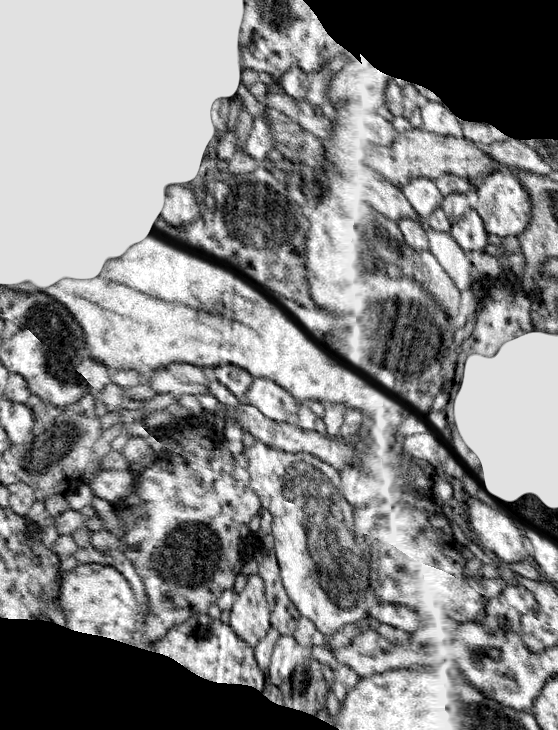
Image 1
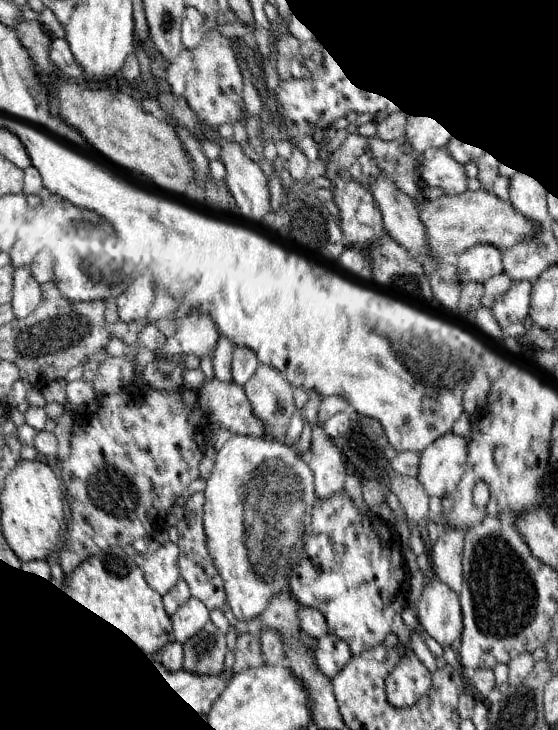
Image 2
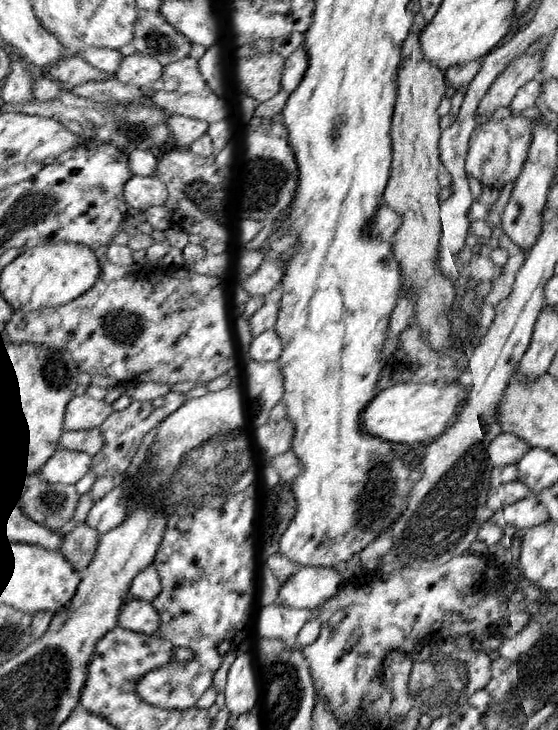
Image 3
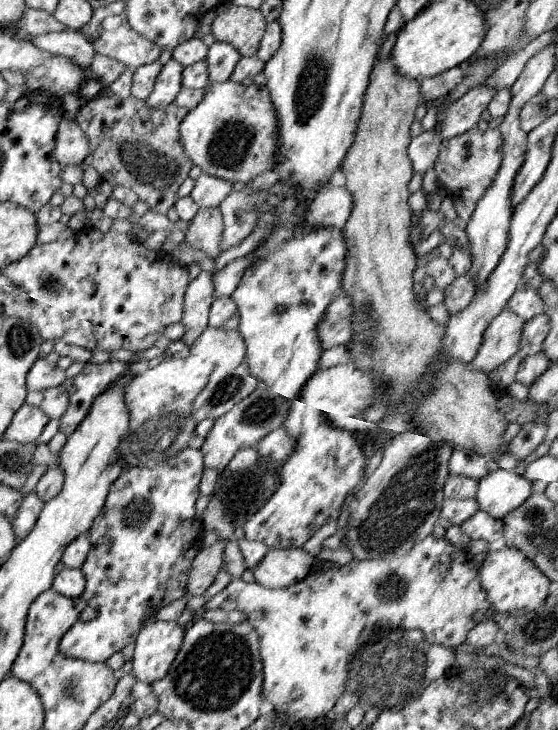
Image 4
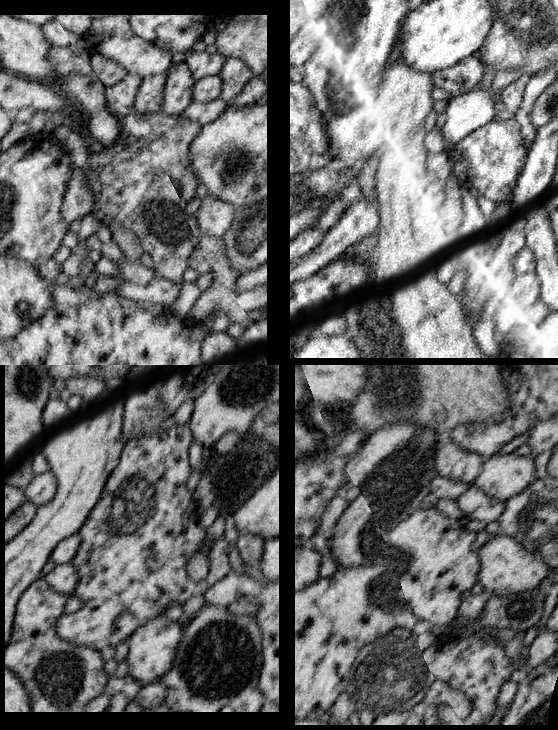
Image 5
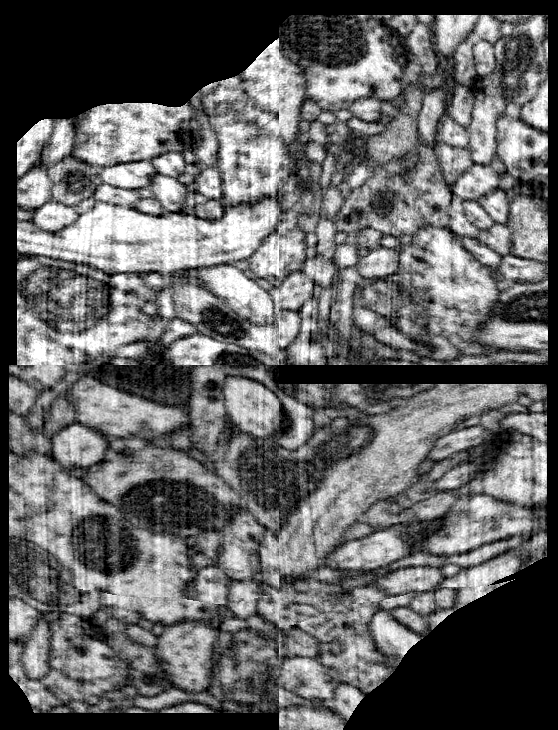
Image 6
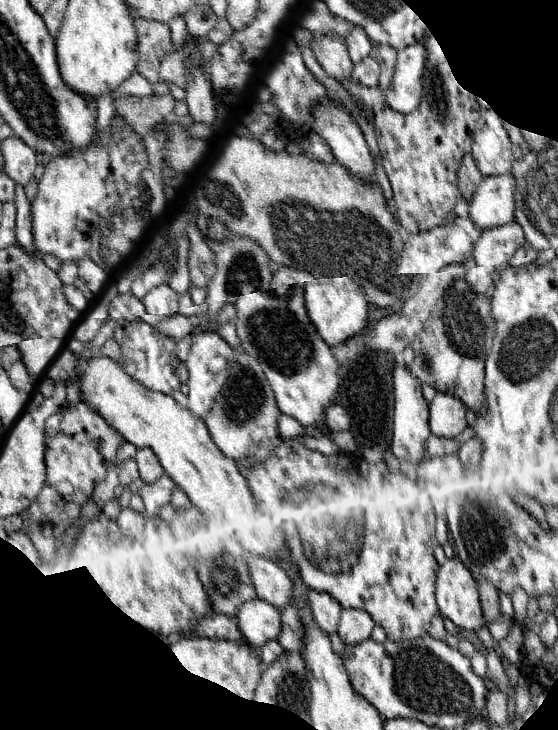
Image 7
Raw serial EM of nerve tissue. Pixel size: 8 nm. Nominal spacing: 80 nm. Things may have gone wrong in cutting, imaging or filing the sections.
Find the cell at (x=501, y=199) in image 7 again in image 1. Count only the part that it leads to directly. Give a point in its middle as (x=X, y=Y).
(x=423, y=195)

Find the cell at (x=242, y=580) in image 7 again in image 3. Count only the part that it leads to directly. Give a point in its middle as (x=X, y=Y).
(x=50, y=505)

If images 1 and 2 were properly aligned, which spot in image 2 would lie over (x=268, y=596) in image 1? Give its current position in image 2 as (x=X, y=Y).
(x=186, y=561)

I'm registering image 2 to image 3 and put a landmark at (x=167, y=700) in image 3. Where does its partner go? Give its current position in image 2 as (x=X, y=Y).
(x=408, y=691)

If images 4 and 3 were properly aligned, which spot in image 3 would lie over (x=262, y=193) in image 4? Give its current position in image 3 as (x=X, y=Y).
(x=298, y=225)

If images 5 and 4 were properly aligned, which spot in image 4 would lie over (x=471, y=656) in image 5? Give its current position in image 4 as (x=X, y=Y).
(x=485, y=682)

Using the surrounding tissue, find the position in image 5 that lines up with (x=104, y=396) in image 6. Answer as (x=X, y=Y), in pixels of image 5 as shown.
(x=254, y=514)

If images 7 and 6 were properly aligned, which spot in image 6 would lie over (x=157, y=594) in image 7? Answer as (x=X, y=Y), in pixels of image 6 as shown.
(x=103, y=129)

